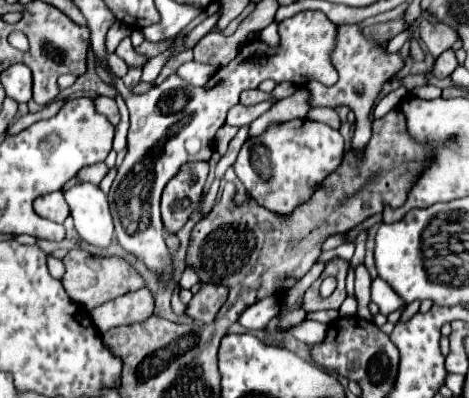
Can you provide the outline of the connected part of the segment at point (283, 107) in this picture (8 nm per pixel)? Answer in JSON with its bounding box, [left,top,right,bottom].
[249,89,309,139]

